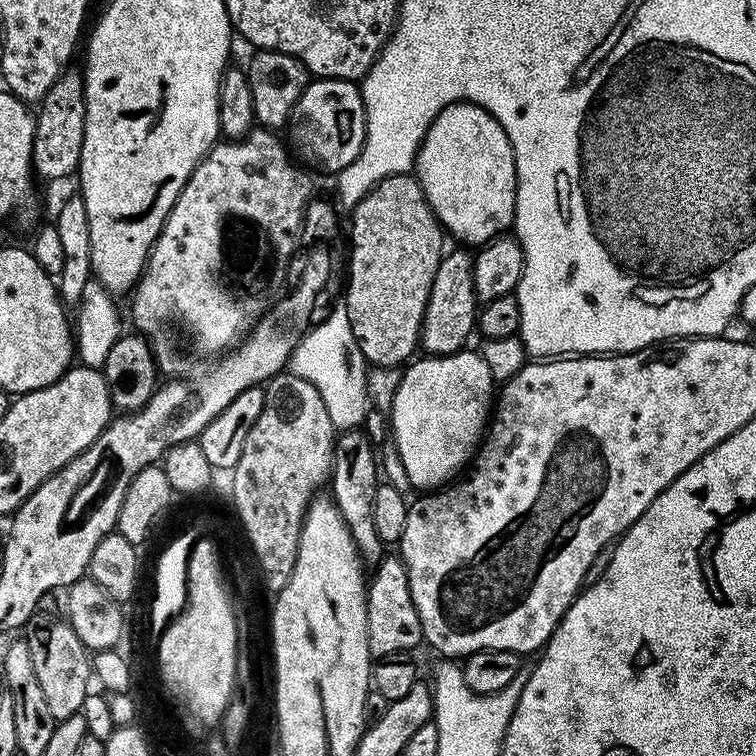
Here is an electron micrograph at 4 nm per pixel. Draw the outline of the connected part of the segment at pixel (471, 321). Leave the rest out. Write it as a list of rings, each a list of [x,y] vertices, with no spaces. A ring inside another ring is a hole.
[[[456,246],[453,252],[452,249],[445,251],[440,260],[420,331],[420,348],[429,356],[449,356],[461,351],[467,345],[464,343],[471,338],[472,332],[474,336],[477,331],[478,301],[474,290],[473,261],[473,253],[464,246]]]

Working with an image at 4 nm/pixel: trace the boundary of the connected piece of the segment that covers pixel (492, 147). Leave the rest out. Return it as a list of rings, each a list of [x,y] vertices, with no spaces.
[[[457,102],[446,106],[426,130],[414,157],[414,175],[426,194],[426,204],[449,237],[464,246],[483,246],[507,233],[516,218],[516,163],[506,130],[476,104]]]

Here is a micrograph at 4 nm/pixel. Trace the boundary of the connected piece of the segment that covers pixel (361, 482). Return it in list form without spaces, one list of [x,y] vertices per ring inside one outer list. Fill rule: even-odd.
[[[364,430],[341,431],[336,442],[336,452],[332,455],[331,495],[340,506],[340,512],[348,523],[348,529],[352,531],[361,557],[371,562],[379,561],[382,556],[378,530],[374,530],[374,494],[377,483],[378,452],[372,449],[367,434]]]

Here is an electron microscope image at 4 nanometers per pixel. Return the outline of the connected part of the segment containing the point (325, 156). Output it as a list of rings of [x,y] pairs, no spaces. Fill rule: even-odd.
[[[311,79],[289,116],[289,130],[289,145],[305,165],[316,166],[329,174],[352,165],[361,153],[366,132],[364,99],[359,85],[346,79]]]

